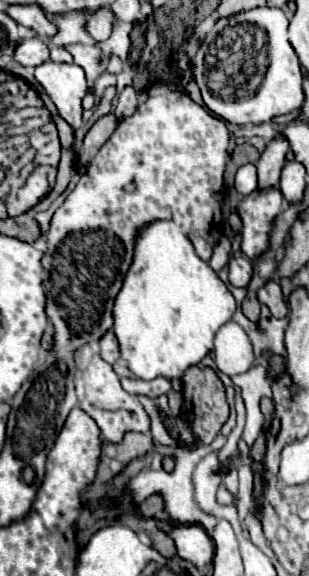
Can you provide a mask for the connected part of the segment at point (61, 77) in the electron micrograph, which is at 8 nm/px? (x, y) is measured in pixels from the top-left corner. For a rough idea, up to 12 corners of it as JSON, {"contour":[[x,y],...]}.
{"contour":[[47,59],[35,69],[59,115],[81,127],[89,91],[75,63]]}

